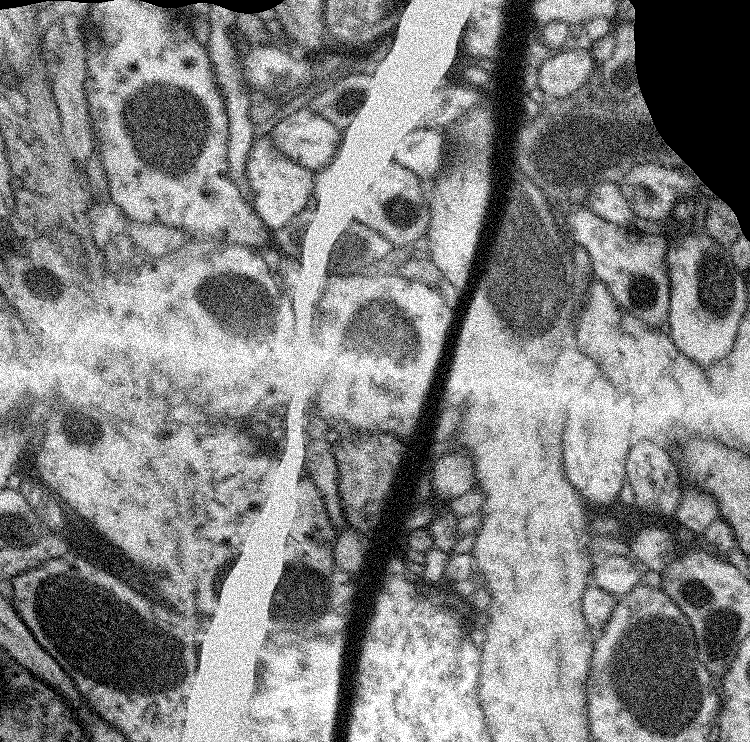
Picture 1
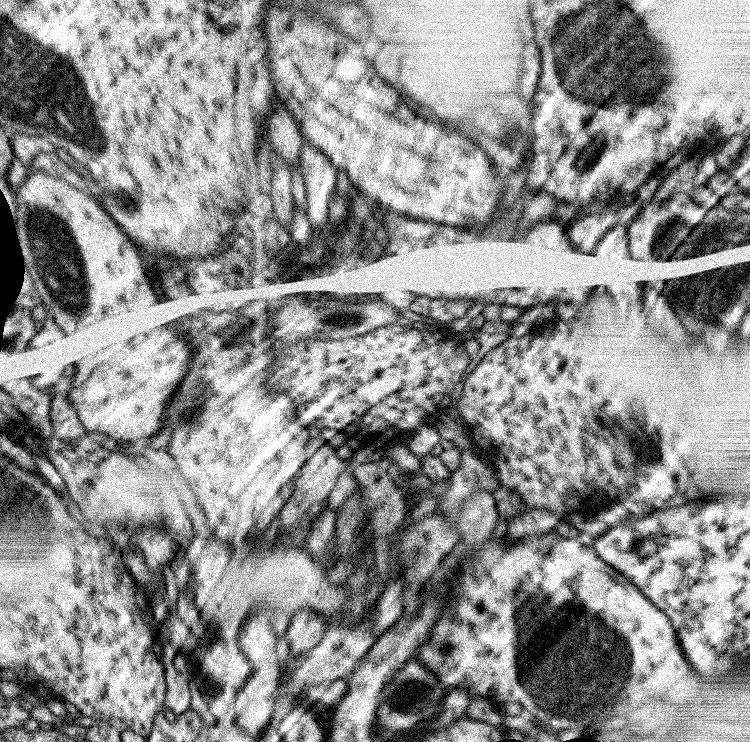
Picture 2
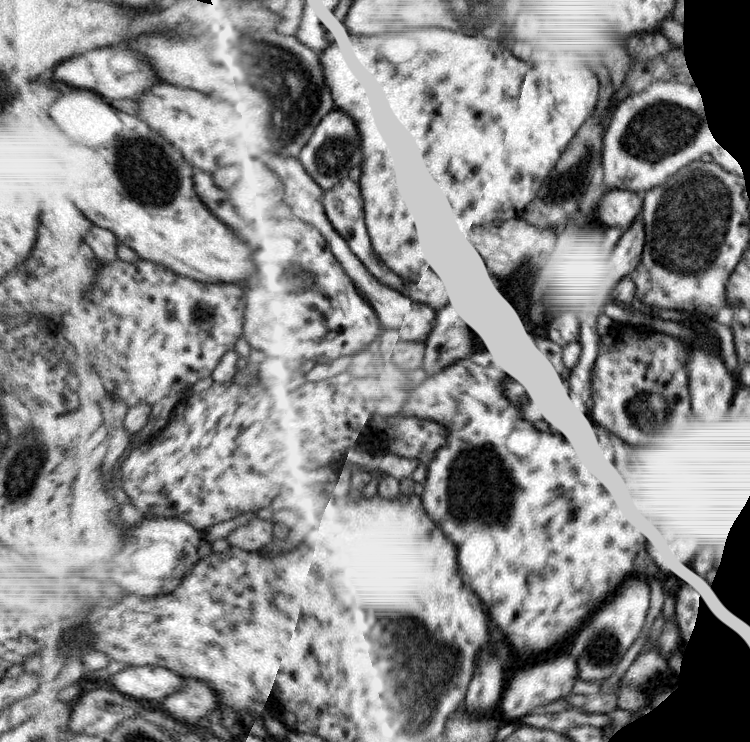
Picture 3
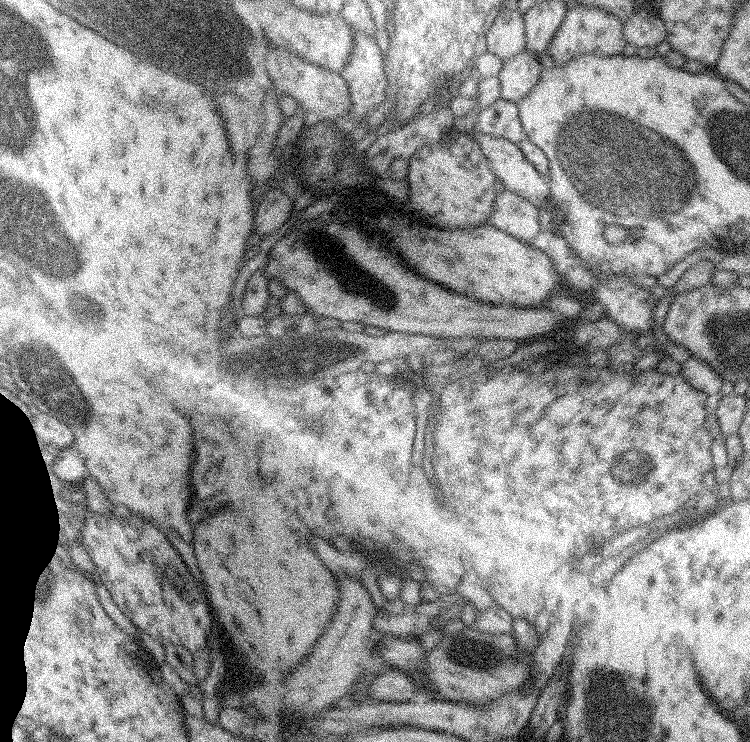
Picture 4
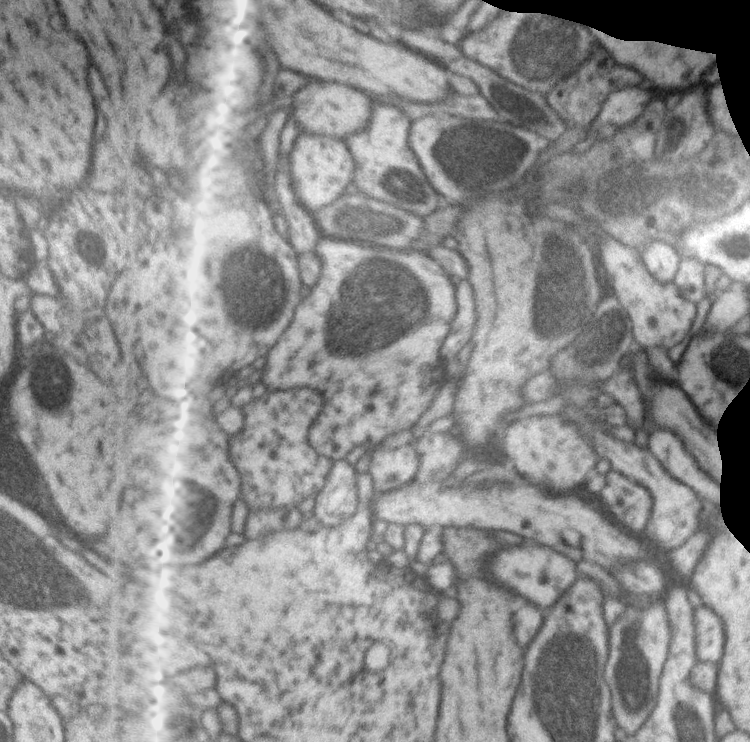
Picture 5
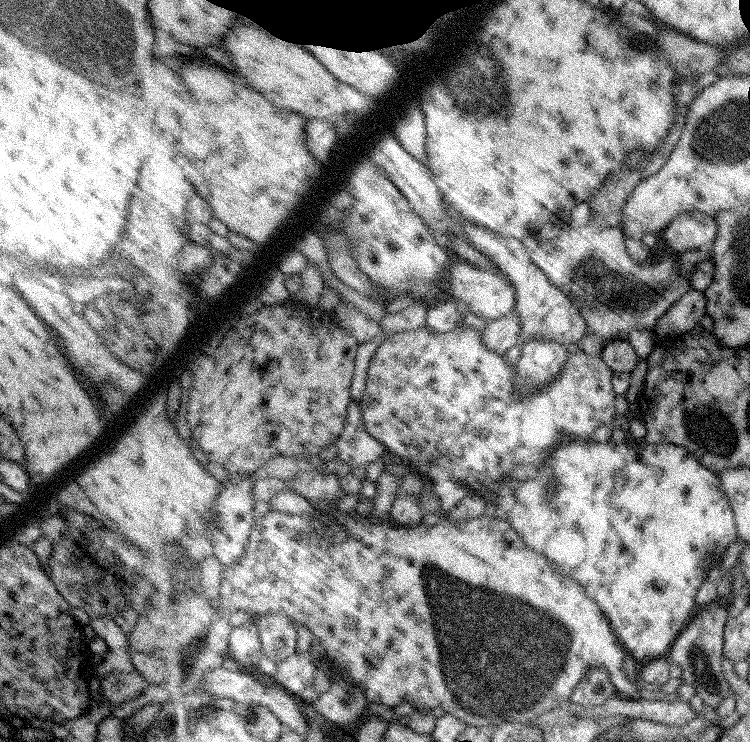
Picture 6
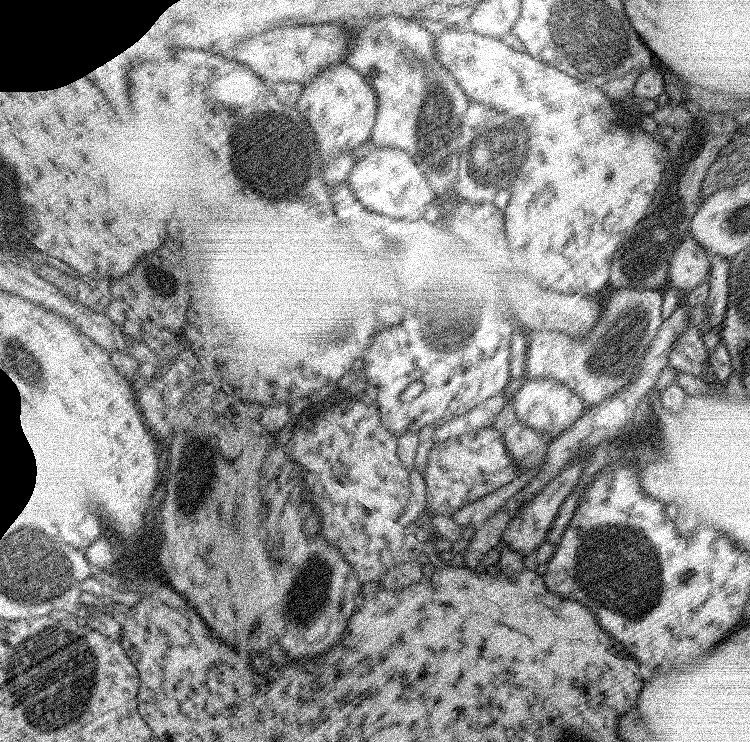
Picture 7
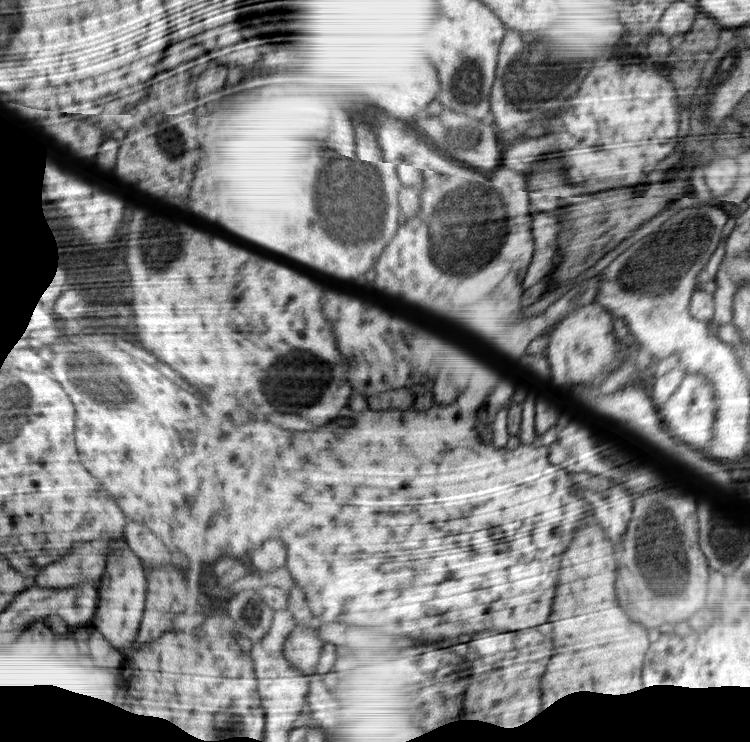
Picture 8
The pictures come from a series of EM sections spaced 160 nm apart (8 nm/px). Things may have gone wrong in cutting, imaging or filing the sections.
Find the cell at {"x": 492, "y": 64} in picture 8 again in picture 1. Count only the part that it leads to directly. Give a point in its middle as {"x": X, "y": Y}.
{"x": 388, "y": 200}

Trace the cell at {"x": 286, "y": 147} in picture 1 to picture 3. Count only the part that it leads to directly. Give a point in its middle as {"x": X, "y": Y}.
{"x": 204, "y": 129}

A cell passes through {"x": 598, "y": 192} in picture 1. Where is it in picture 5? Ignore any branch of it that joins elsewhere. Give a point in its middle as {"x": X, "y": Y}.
{"x": 663, "y": 261}

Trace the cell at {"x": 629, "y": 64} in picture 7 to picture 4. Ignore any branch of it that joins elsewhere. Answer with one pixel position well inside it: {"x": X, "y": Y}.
{"x": 586, "y": 31}

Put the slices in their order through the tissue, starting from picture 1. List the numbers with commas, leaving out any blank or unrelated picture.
1, 5, 8, 7, 3, 6, 2, 4

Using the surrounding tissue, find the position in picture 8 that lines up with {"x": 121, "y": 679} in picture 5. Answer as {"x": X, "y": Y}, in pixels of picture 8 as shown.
{"x": 209, "y": 520}

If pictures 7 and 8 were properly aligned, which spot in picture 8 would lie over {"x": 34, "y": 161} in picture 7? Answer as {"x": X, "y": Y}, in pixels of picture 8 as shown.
{"x": 52, "y": 14}

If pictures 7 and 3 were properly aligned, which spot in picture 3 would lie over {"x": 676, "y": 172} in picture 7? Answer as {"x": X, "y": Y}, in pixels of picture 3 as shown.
{"x": 578, "y": 89}

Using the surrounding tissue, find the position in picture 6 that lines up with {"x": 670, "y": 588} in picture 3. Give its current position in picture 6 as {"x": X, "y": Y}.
{"x": 746, "y": 588}

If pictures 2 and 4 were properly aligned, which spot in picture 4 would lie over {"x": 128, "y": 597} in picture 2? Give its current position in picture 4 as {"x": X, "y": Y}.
{"x": 154, "y": 664}

